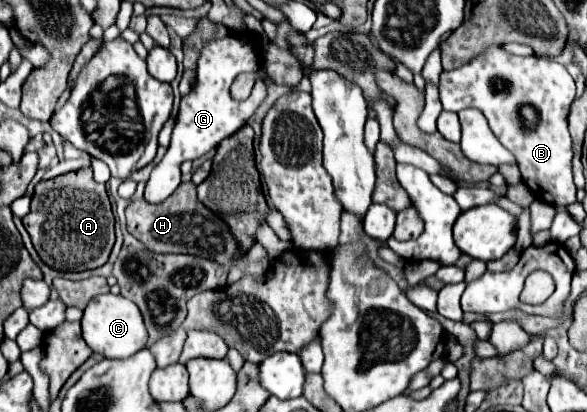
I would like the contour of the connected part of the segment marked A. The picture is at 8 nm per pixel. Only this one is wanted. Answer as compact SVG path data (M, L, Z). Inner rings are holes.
M90 167L40 181L32 195L32 211L22 221L40 259L56 271L102 267L114 245L114 215L106 187L92 179Z

